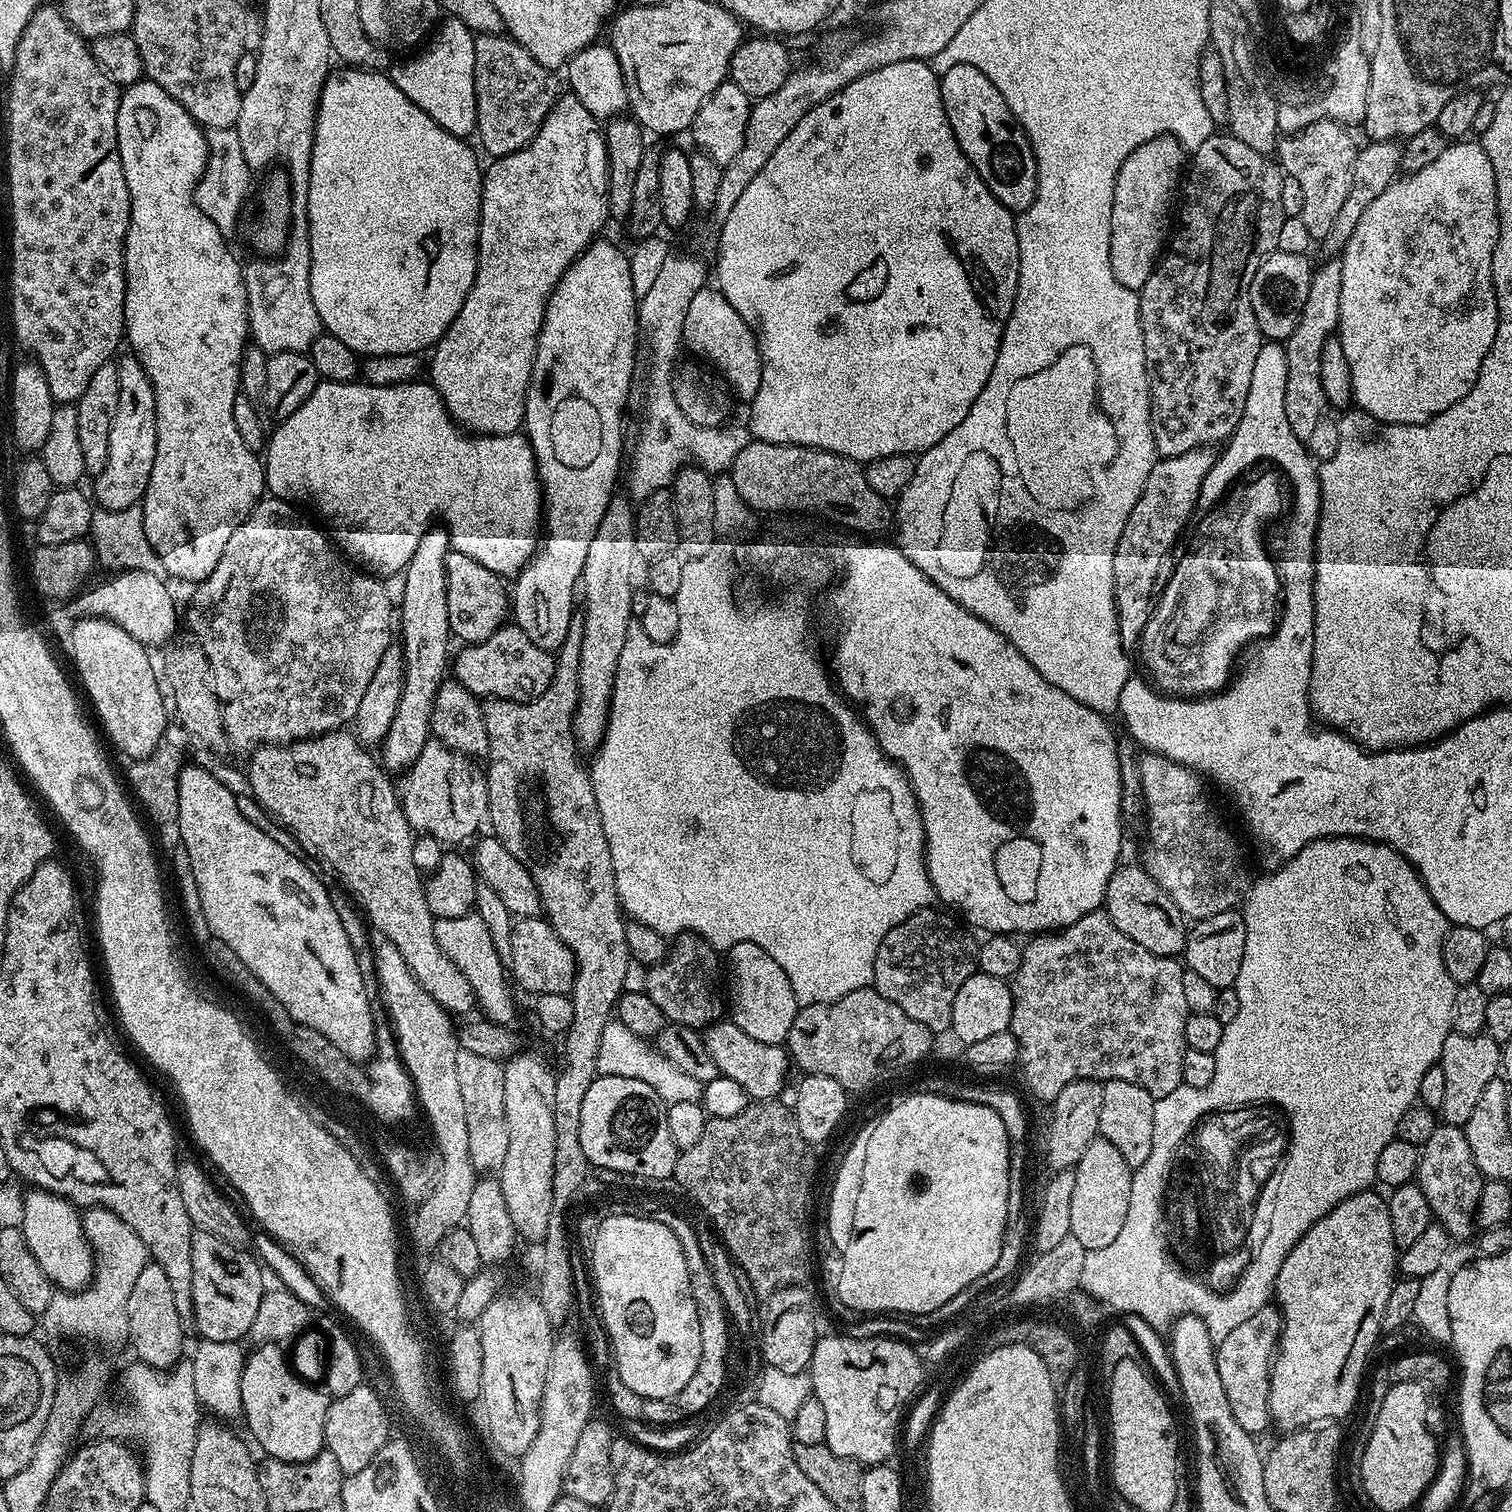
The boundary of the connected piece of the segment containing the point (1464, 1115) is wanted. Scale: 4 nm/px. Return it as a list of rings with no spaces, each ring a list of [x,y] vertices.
[[[1453,1030],[1442,1042],[1442,1054],[1438,1067],[1446,1077],[1446,1095],[1438,1116],[1445,1124],[1463,1126],[1470,1122],[1470,1113],[1480,1100],[1486,1085],[1500,1076],[1500,1044],[1487,1034],[1471,1036]]]

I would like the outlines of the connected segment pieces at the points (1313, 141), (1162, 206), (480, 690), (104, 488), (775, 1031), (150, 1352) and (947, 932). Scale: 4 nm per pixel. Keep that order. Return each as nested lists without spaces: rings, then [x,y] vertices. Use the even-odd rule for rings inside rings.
[[[1319,120],[1306,126],[1306,130],[1285,135],[1278,144],[1281,169],[1302,184],[1305,205],[1300,217],[1313,240],[1322,240],[1330,232],[1343,201],[1349,196],[1358,144],[1348,132],[1351,131],[1337,120]]]
[[[1159,136],[1138,146],[1122,162],[1114,182],[1114,210],[1110,218],[1110,266],[1122,286],[1143,288],[1161,259],[1170,236],[1168,223],[1174,220],[1172,203],[1177,203],[1185,168],[1186,149],[1172,136]]]
[[[515,626],[502,627],[490,634],[490,638],[461,649],[454,656],[454,679],[478,698],[533,700],[552,685],[556,673],[556,656],[547,648],[534,646],[528,635]]]
[[[121,355],[116,364],[118,410],[114,410],[114,422],[110,422],[110,454],[106,458],[106,470],[102,470],[102,474],[94,478],[95,503],[106,511],[122,511],[139,505],[150,482],[150,470],[154,470],[156,453],[154,386],[135,355],[127,355],[124,357]]]
[[[740,942],[730,948],[726,966],[727,973],[728,970],[730,972],[728,1000],[731,1021],[758,1042],[766,1042],[767,1045],[785,1043],[800,1005],[794,998],[793,986],[782,966],[754,942]]]
[[[154,1262],[138,1274],[134,1282],[134,1290],[128,1303],[128,1339],[136,1351],[135,1359],[142,1364],[161,1370],[171,1369],[181,1363],[184,1352],[185,1325],[178,1318],[178,1310],[174,1310],[174,1294],[170,1290],[170,1281],[166,1278],[166,1270]]]
[[[932,906],[921,908],[906,922],[894,926],[894,930],[886,934],[886,938],[882,938],[878,954],[874,958],[871,987],[875,988],[878,994],[882,994],[882,998],[890,998],[890,1002],[902,1006],[902,1010],[906,1010],[906,1014],[910,1014],[914,1022],[922,1022],[922,1026],[926,1026],[933,1034],[940,1034],[951,1029],[954,998],[958,990],[962,990],[962,982],[966,982],[966,978],[970,978],[972,973],[977,971],[977,945],[974,940],[972,944],[971,938],[963,932],[963,927],[952,928],[947,911],[935,912],[934,909]]]

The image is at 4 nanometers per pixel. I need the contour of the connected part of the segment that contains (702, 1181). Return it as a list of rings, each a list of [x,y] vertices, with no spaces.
[[[752,1102],[734,1118],[709,1118],[697,1144],[677,1155],[674,1173],[674,1180],[701,1208],[720,1240],[742,1240],[742,1254],[758,1260],[758,1270],[766,1272],[766,1286],[774,1286],[775,1292],[788,1285],[803,1285],[812,1272],[812,1183],[816,1180],[813,1145],[802,1138],[793,1109],[780,1103]]]

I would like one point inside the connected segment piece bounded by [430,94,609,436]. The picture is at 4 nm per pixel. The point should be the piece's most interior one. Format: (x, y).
(541, 207)

